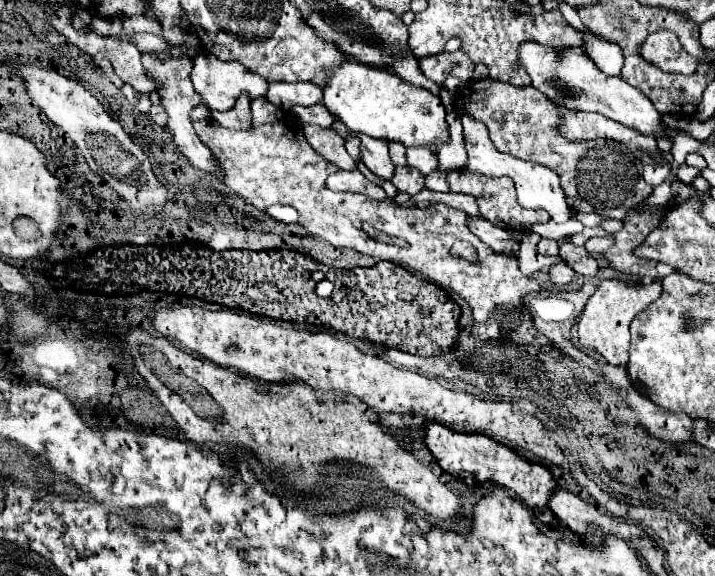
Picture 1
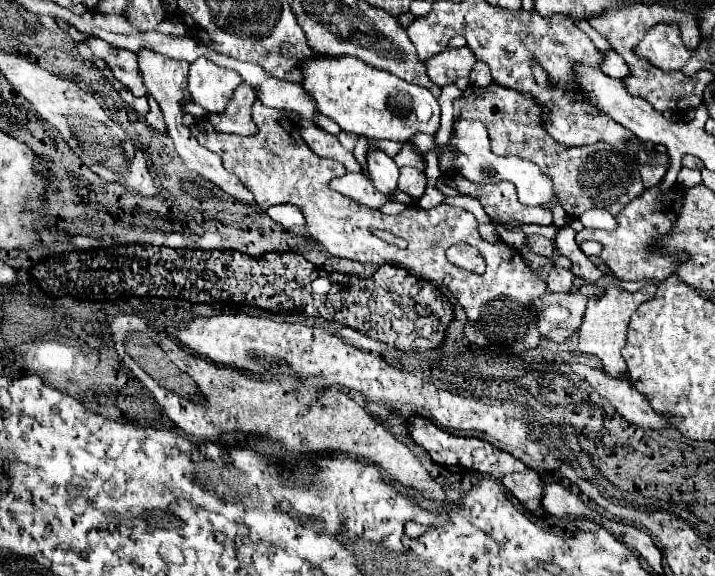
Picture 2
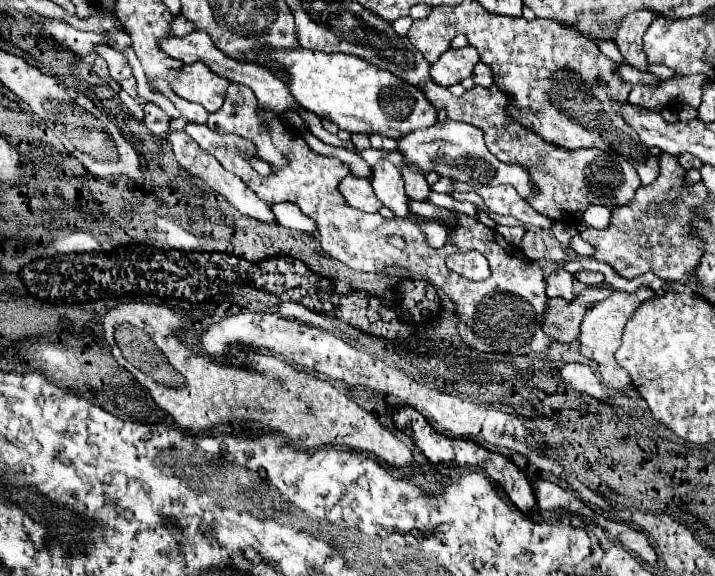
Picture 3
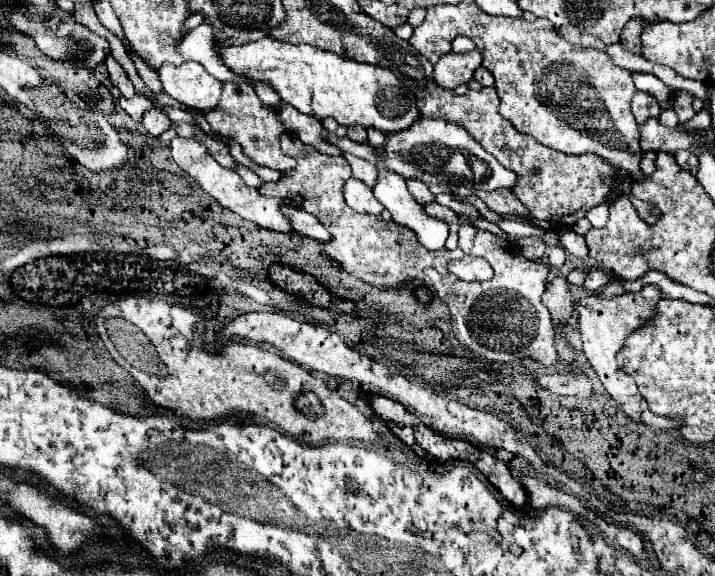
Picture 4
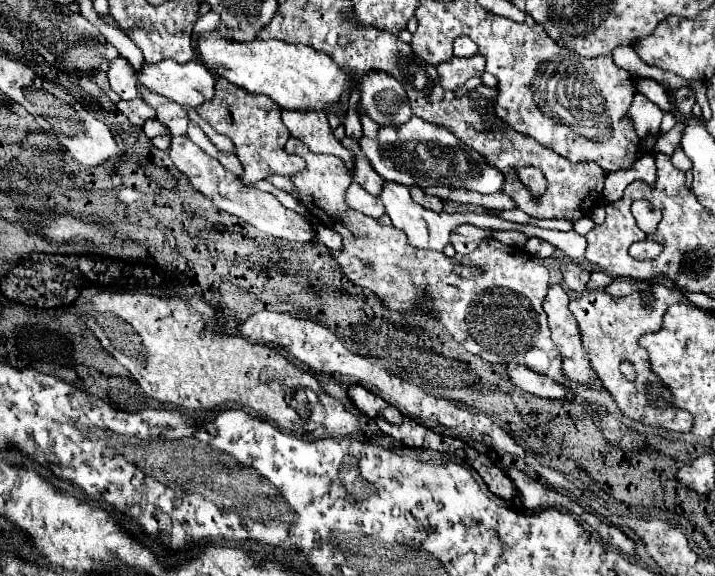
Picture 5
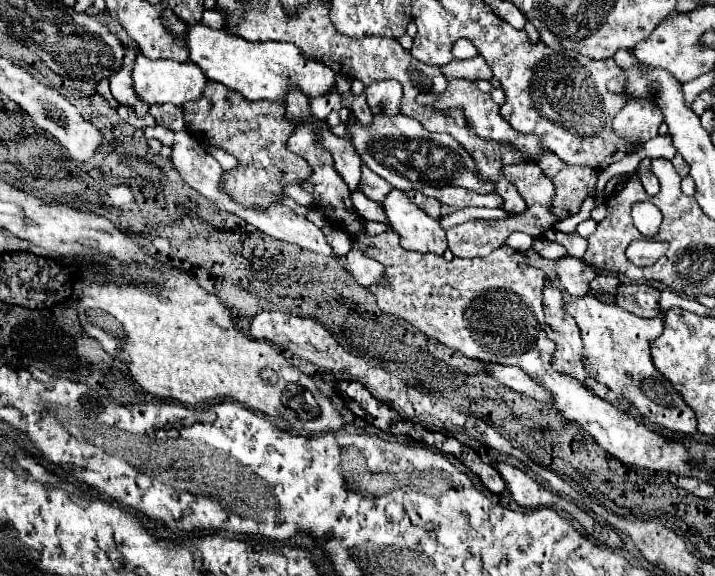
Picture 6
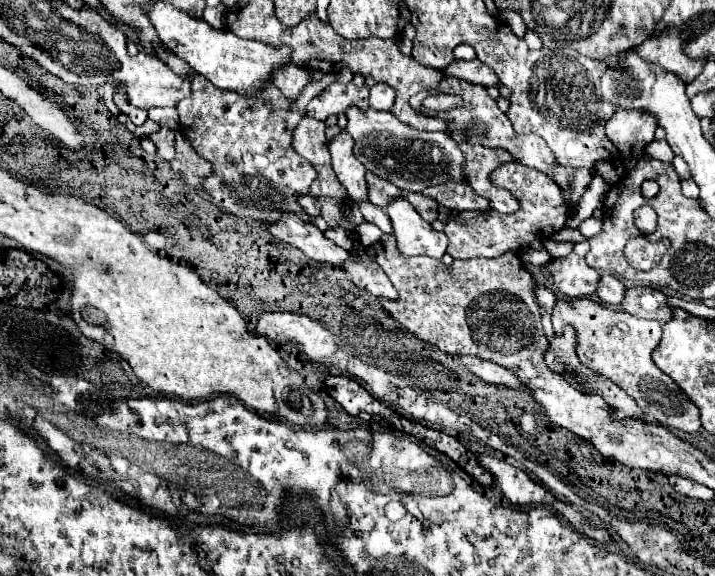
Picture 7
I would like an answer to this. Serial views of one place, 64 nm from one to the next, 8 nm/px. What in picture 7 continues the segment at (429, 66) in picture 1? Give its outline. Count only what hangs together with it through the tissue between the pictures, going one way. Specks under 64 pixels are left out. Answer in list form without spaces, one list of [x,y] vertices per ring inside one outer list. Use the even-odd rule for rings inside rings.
[[[454,60],[446,70],[444,70],[446,76],[456,76],[456,78],[462,78],[462,80],[468,80],[472,84],[480,84],[480,86],[498,86],[500,84],[500,78],[492,72],[492,68],[488,68],[484,62],[480,60]]]

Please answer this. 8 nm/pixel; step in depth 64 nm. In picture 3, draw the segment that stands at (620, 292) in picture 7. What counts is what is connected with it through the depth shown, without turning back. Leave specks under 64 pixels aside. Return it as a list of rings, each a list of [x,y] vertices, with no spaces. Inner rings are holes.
[[[578,272],[576,276],[578,276],[580,282],[588,284],[588,286],[598,286],[598,284],[604,282],[604,276],[600,272]]]

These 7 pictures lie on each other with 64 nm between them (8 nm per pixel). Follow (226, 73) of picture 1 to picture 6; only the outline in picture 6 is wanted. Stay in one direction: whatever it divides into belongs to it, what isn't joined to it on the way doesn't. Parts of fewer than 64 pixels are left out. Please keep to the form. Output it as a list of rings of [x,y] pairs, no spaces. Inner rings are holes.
[[[138,54],[132,68],[132,82],[138,100],[146,104],[174,104],[182,106],[188,100],[198,100],[208,84],[208,78],[192,62],[174,62],[174,60],[150,60],[144,54]]]

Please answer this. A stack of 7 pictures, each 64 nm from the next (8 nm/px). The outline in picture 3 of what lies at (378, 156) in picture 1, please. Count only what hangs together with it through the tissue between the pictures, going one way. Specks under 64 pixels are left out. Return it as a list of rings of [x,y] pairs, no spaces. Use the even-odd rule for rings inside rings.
[[[382,160],[372,168],[372,188],[376,192],[376,198],[394,212],[394,216],[398,218],[416,218],[420,220],[416,214],[410,212],[408,208],[408,194],[404,192],[404,180],[400,170],[388,162]]]

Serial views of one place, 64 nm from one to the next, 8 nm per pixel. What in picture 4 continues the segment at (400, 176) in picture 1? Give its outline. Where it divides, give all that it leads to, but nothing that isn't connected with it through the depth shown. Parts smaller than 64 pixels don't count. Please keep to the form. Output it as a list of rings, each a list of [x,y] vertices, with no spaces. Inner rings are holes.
[[[410,180],[410,182],[406,182],[406,184],[408,184],[408,190],[410,190],[410,194],[414,196],[414,200],[416,200],[416,202],[420,202],[422,206],[426,206],[426,204],[432,204],[432,202],[434,202],[434,196],[430,194],[430,190],[428,190],[428,186],[426,186],[424,182]]]

